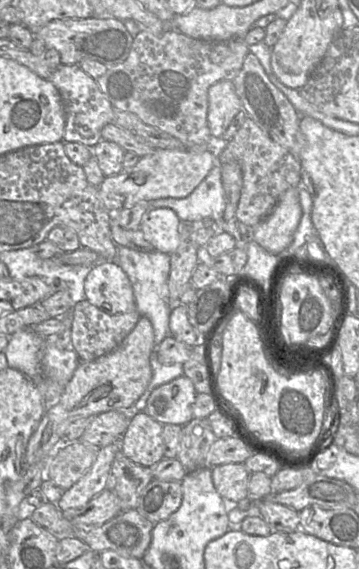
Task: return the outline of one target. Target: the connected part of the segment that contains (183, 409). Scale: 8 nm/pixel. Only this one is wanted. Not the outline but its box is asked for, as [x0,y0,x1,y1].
[144,374,196,426]

